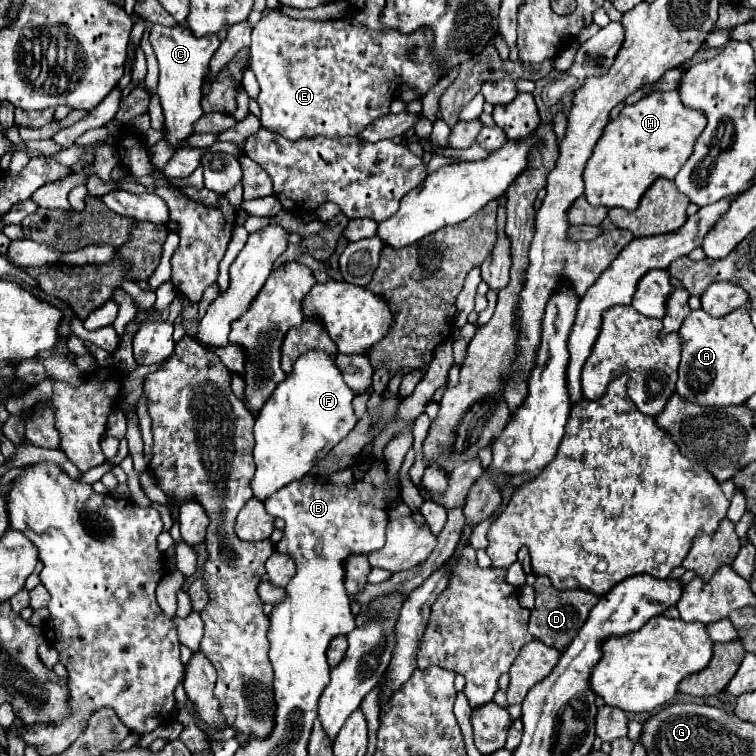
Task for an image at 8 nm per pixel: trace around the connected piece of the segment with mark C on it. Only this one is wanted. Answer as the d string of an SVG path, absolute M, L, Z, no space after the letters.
M153 25L149 31L149 41L155 51L157 63L159 63L159 87L157 95L161 99L163 107L163 117L165 117L165 141L179 149L185 145L185 139L195 133L193 123L203 115L201 109L201 89L203 89L203 79L209 67L209 61L217 47L221 45L221 39L217 35L205 35L205 37L195 37L189 33L187 27L161 27Z

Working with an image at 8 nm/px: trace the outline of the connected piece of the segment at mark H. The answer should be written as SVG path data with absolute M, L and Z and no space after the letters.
M677 91L651 93L635 105L625 105L615 119L609 119L591 159L587 161L583 173L585 199L591 205L603 205L607 209L637 209L639 199L655 179L675 179L677 171L693 153L695 139L705 125L705 115L685 107Z

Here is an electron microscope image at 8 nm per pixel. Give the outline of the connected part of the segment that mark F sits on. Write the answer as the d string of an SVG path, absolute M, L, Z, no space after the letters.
M323 351L301 355L291 375L277 385L255 421L255 475L251 481L253 497L265 501L277 489L303 479L347 433L357 425L351 407L353 391L345 385L335 357Z

